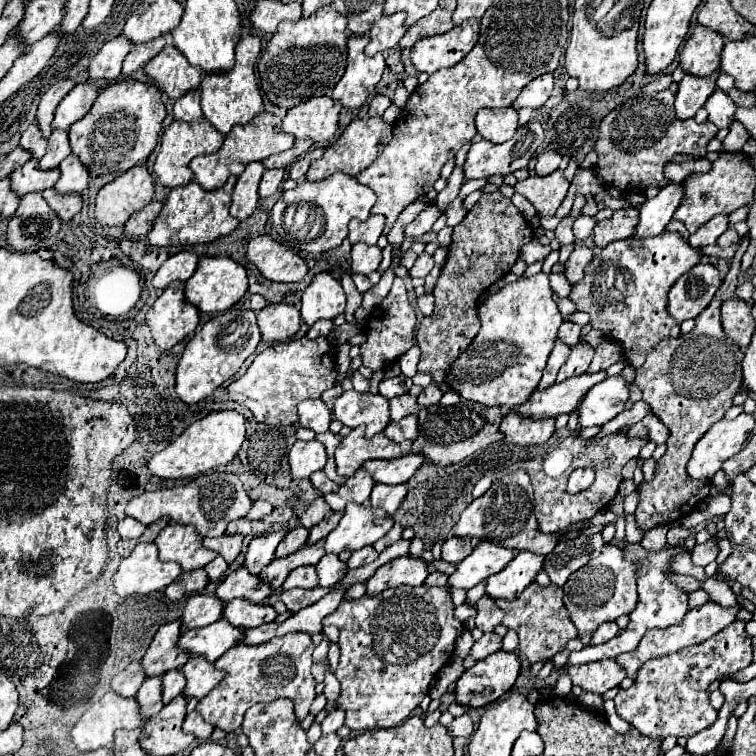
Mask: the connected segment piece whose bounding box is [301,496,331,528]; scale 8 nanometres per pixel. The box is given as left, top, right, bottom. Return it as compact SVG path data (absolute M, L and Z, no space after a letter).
M321 496L321 498L317 498L317 500L313 500L313 502L309 504L307 512L301 516L301 524L303 524L305 528L313 528L317 522L321 522L321 520L325 518L325 514L327 514L329 510L331 510L329 504L327 504L325 498Z

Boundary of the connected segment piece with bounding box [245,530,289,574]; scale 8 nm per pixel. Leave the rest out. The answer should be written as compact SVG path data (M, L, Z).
M277 530L265 536L253 538L249 542L249 550L245 556L245 568L249 568L251 574L259 574L275 558L275 548L285 538L287 532L289 530Z

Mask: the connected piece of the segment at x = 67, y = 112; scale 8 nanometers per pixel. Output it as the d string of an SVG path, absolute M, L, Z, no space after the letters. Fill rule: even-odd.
M91 82L75 84L75 88L57 106L55 120L51 126L61 128L61 130L69 130L69 126L73 122L77 122L79 118L83 118L83 114L93 106L97 94L99 94L99 88Z

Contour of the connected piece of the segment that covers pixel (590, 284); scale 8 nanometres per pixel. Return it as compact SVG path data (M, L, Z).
M661 232L651 238L623 238L607 244L603 250L595 252L593 262L585 268L585 278L573 286L569 299L575 303L576 310L583 310L591 318L591 326L601 330L603 336L617 342L623 348L625 360L633 362L635 368L643 366L645 356L659 344L661 338L677 338L679 324L669 318L667 312L667 292L679 276L689 272L699 262L701 252L689 246L679 232Z

